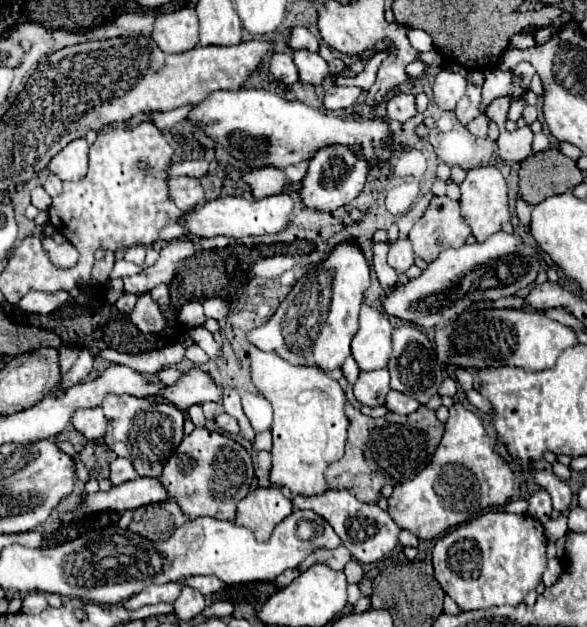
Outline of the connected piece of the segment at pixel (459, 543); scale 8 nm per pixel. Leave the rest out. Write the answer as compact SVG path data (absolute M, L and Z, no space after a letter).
M490 510L436 540L432 550L434 578L460 610L518 606L538 586L546 570L546 546L544 526L536 518Z

